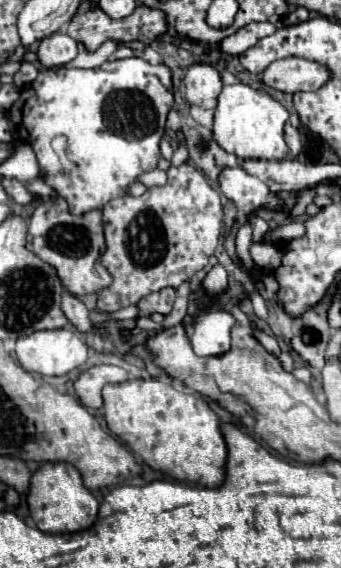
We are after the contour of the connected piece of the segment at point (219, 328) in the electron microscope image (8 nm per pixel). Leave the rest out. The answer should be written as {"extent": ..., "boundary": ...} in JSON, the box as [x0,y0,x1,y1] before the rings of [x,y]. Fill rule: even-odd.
{"extent":[190,308,236,356],"boundary":[[[200,308],[194,314],[194,330],[190,336],[192,350],[198,356],[222,356],[230,350],[230,328],[236,324],[228,310]]]}

